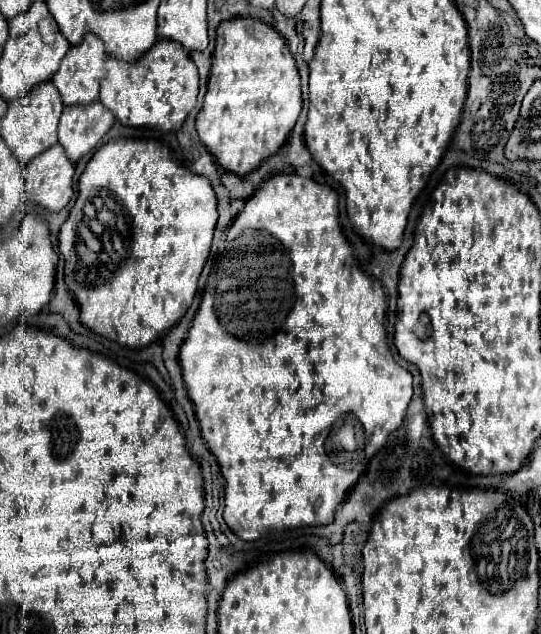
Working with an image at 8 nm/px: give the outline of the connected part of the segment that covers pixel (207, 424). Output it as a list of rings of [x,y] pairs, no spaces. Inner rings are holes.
[[[279,174],[279,176],[271,176],[267,182],[263,182],[263,186],[255,192],[255,196],[251,196],[251,200],[245,202],[245,208],[239,212],[239,216],[233,220],[231,228],[227,230],[227,240],[225,240],[225,250],[217,256],[215,264],[213,264],[213,272],[207,280],[207,288],[203,292],[203,300],[201,300],[201,306],[193,318],[193,324],[189,328],[189,336],[187,340],[183,342],[181,350],[179,350],[179,366],[181,366],[181,374],[183,374],[183,382],[185,382],[185,388],[187,388],[187,396],[189,400],[193,402],[195,406],[195,416],[199,420],[199,426],[201,426],[201,436],[203,440],[207,442],[209,450],[215,454],[217,462],[219,462],[219,470],[225,478],[225,508],[223,508],[223,518],[227,522],[227,526],[231,528],[231,532],[245,540],[245,542],[255,542],[263,536],[267,536],[269,532],[279,532],[279,530],[293,530],[293,528],[303,528],[303,526],[327,526],[333,522],[333,516],[335,516],[335,510],[341,502],[345,502],[347,494],[351,492],[351,488],[357,484],[357,480],[365,474],[367,470],[367,464],[369,460],[377,454],[377,450],[383,448],[383,444],[387,442],[387,436],[397,430],[403,420],[405,420],[405,412],[407,412],[407,406],[411,402],[411,396],[413,396],[413,388],[411,388],[411,382],[413,382],[413,376],[401,368],[395,360],[393,360],[393,354],[389,350],[389,344],[387,344],[387,336],[385,336],[385,310],[387,310],[387,294],[383,290],[381,284],[377,284],[375,278],[367,276],[361,268],[359,268],[359,262],[355,260],[353,256],[353,248],[351,244],[345,240],[343,236],[343,230],[338,220],[338,196],[337,192],[329,186],[323,186],[323,184],[317,184],[315,180],[311,178],[301,178],[297,174]]]

